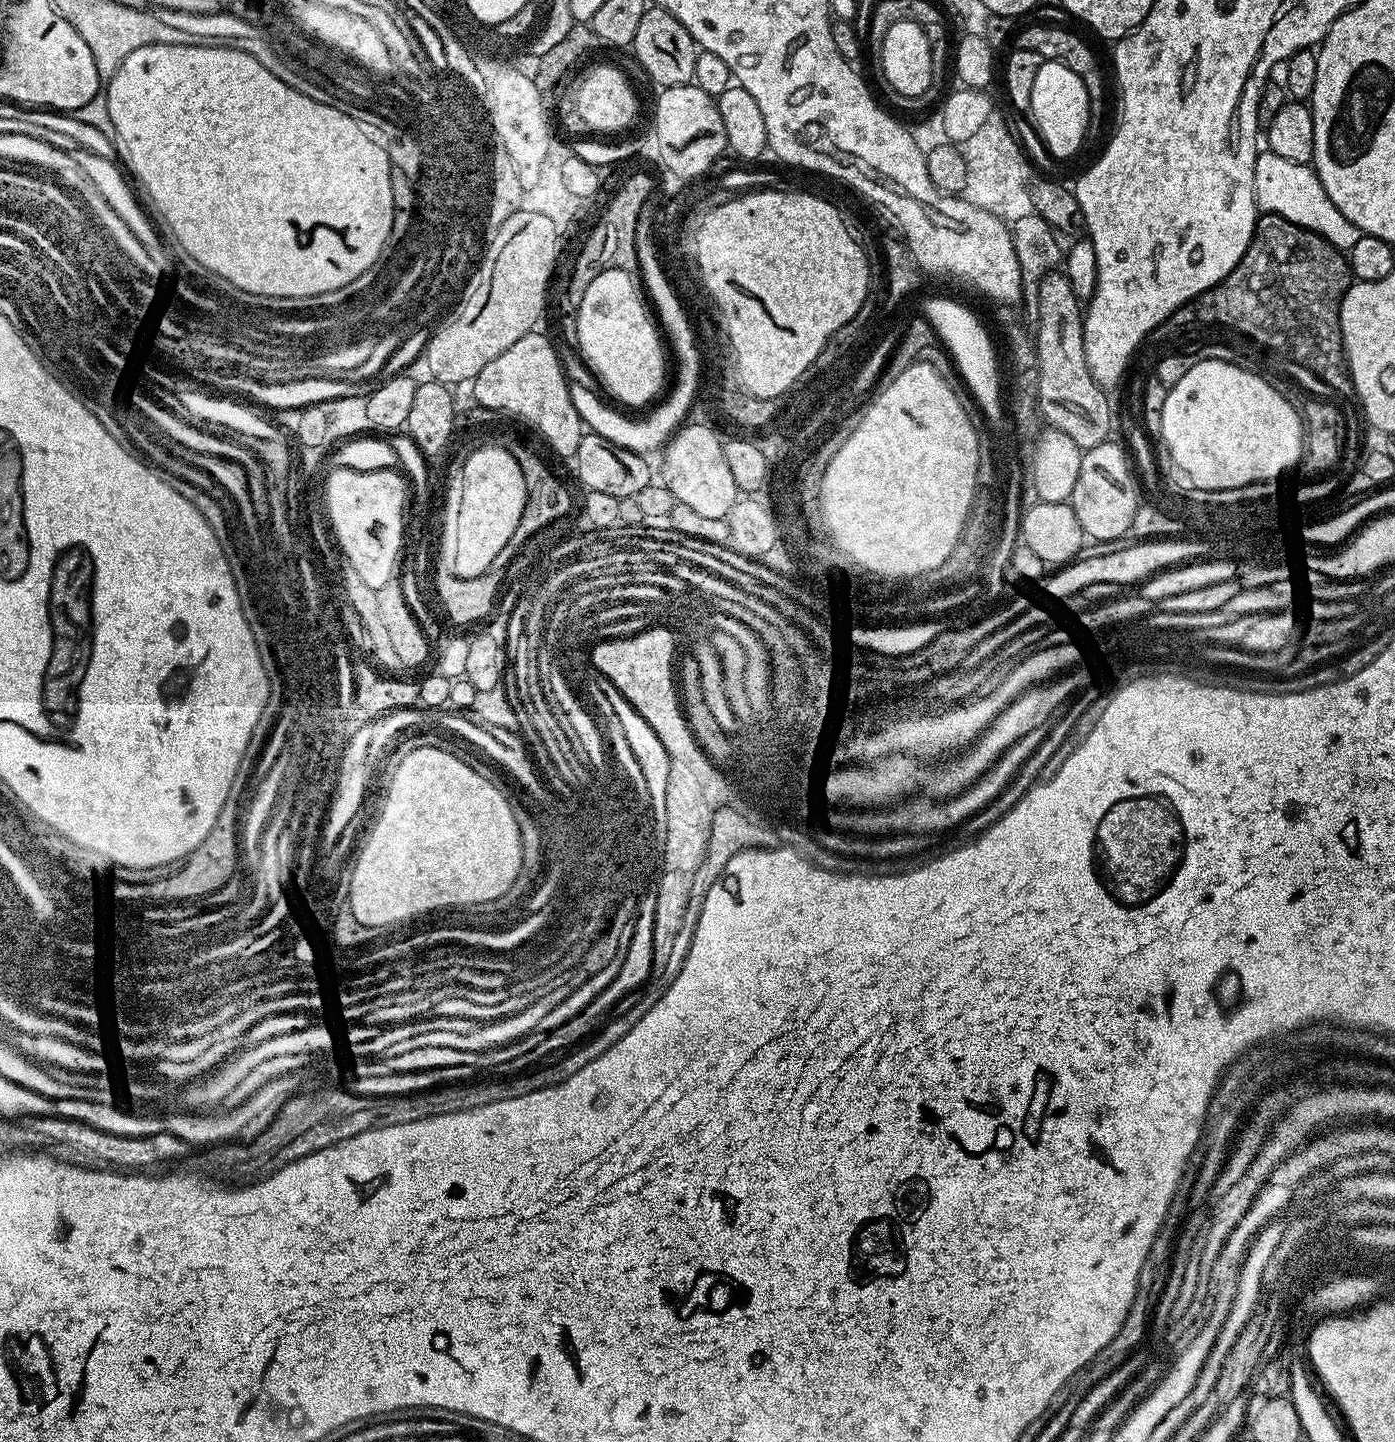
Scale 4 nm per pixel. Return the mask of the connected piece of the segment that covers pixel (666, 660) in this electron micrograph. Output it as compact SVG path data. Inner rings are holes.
M645 628L632 636L620 640L602 640L592 648L592 667L599 675L604 676L646 718L650 730L658 734L662 744L692 744L694 734L684 714L684 706L680 702L680 690L676 682L675 658L672 657L671 628Z

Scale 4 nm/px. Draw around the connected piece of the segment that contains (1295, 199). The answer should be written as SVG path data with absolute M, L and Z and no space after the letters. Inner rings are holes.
M1261 151L1257 155L1254 166L1254 194L1256 195L1256 207L1261 213L1286 218L1290 222L1318 234L1323 240L1330 242L1333 248L1337 248L1338 251L1345 254L1352 251L1354 242L1358 242L1358 238L1362 235L1358 226L1354 226L1349 220L1342 218L1342 210L1338 210L1338 206L1334 206L1334 202L1330 202L1322 182L1316 176L1315 168L1307 164L1289 162L1287 158L1278 158L1278 154L1273 152Z

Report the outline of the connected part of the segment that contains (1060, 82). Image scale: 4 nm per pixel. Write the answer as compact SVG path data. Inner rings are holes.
M1045 60L1042 66L1038 66L1034 90L1030 90L1030 117L1040 131L1041 142L1054 159L1068 160L1086 144L1091 109L1086 86L1082 86L1082 78L1078 78L1070 66L1057 60Z

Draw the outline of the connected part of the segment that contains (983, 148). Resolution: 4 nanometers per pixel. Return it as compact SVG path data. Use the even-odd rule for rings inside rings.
M1000 112L986 118L981 129L961 145L966 162L966 186L964 200L994 214L1005 223L1011 224L1033 212L1030 194L1030 168Z

